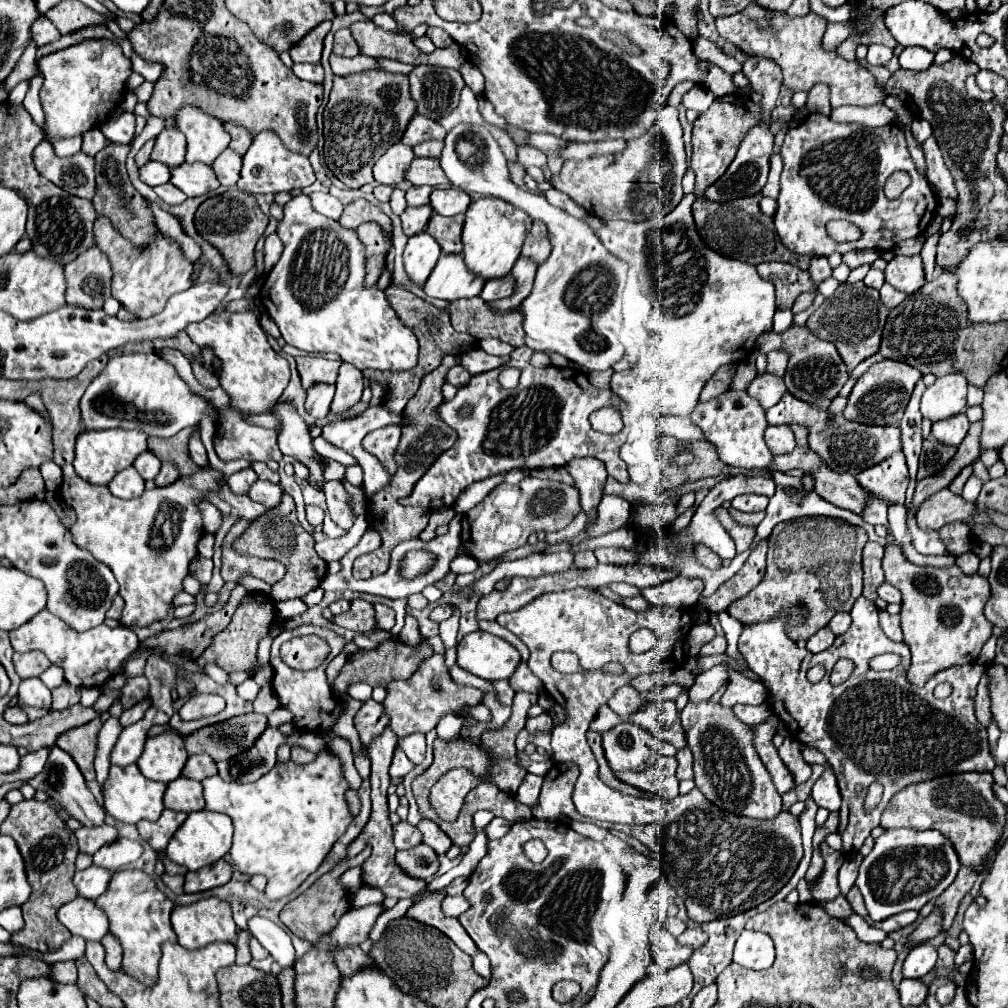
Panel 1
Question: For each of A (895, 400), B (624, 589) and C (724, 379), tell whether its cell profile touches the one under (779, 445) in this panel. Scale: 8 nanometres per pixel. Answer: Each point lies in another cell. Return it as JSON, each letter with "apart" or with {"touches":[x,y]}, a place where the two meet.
{"A":"apart","B":"apart","C":"apart"}

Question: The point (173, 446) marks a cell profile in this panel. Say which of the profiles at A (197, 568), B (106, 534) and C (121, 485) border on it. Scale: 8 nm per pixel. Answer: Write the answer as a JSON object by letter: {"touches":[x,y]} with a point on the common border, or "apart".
{"A":"apart","B":{"touches":[191,473]},"C":"apart"}

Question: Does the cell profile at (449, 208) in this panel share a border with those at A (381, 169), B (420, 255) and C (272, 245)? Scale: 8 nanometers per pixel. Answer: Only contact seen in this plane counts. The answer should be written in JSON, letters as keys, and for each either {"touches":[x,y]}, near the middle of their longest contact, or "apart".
{"A":"apart","B":"apart","C":"apart"}

